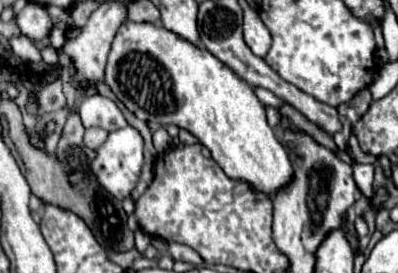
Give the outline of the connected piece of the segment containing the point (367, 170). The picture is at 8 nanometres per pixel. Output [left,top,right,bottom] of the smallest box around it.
[336,150,375,200]

